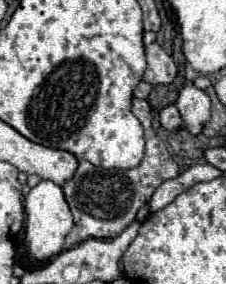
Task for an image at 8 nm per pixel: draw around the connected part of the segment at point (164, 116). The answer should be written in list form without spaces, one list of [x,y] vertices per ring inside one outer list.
[[[169,105],[161,111],[161,127],[167,131],[177,131],[183,125],[183,119],[175,105]]]

